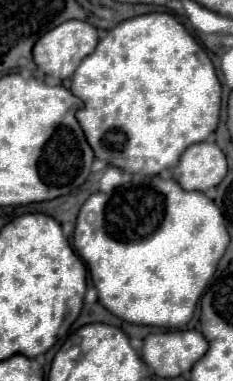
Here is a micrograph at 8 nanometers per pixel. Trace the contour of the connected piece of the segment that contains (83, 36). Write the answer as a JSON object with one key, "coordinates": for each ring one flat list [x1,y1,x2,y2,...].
{"coordinates":[[75,19,61,23,59,27,51,29,47,35,43,35,43,39,39,39,39,43,35,43,35,47,33,47,32,55,38,68,38,75,51,75,57,79,71,77,73,71,77,69,77,65,81,63,81,59,91,55,97,41,99,41,97,29,91,23,75,21]]}

